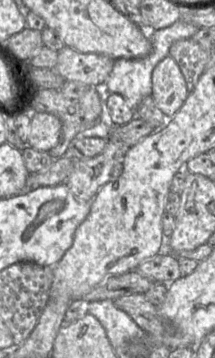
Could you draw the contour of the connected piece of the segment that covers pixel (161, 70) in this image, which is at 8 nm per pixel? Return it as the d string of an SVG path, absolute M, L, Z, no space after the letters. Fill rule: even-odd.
M168 55L155 66L151 79L151 96L165 117L172 118L189 94L178 64Z

